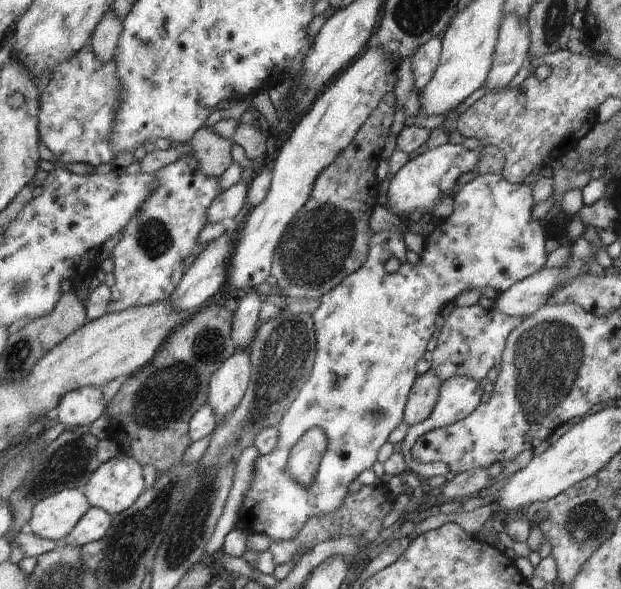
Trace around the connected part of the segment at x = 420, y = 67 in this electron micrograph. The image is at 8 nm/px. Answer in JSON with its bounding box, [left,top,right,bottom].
[411,36,441,92]

